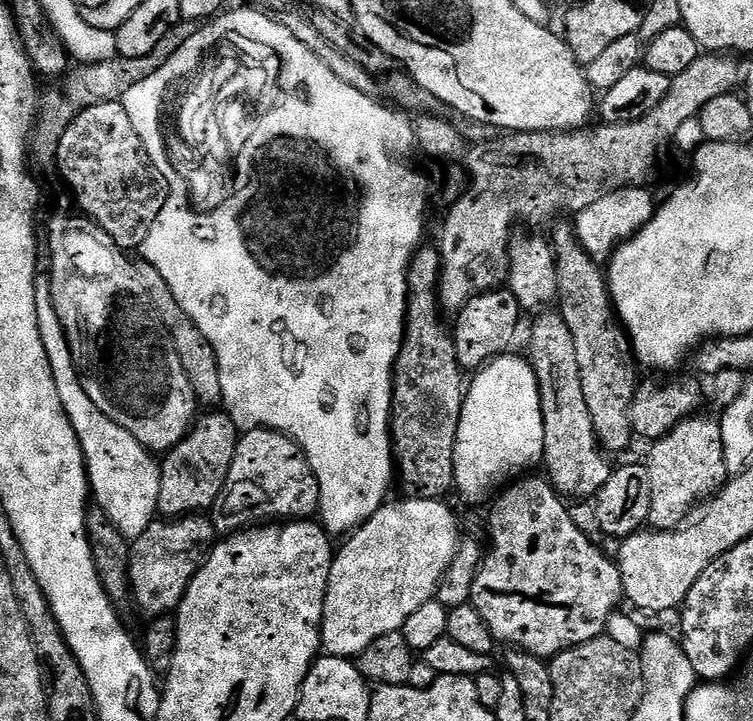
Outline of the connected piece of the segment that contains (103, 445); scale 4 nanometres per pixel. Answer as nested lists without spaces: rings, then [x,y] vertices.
[[[48,278],[37,279],[36,282],[36,313],[38,314],[38,334],[42,338],[42,346],[46,350],[46,358],[50,362],[50,370],[54,374],[54,386],[58,388],[58,398],[62,400],[62,406],[70,420],[70,426],[74,428],[74,434],[80,443],[80,450],[84,455],[84,466],[88,472],[88,486],[91,499],[95,507],[102,509],[108,517],[108,523],[116,527],[124,535],[124,539],[131,542],[137,540],[143,532],[157,519],[156,503],[158,502],[158,490],[160,489],[160,466],[149,452],[118,422],[106,418],[98,406],[90,402],[86,390],[80,385],[80,374],[76,371],[76,363],[72,357],[72,351],[68,346],[68,339],[62,330],[62,324],[58,322],[58,314],[54,310],[52,301],[52,281]]]

